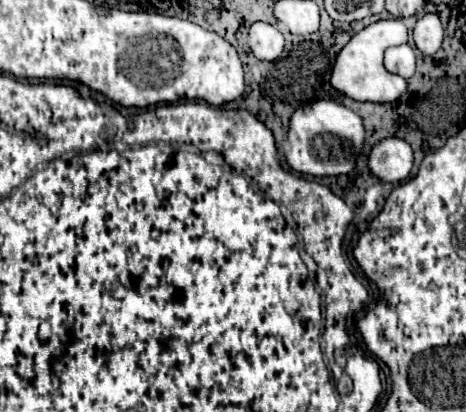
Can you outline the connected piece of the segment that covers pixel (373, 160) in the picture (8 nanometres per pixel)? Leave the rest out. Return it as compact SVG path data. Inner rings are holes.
M398 137L384 139L374 145L368 165L376 177L388 183L404 181L414 165L414 149Z

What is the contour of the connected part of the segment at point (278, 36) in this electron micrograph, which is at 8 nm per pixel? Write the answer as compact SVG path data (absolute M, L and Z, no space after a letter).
M254 23L250 29L250 49L256 59L276 61L284 51L284 35L270 23Z

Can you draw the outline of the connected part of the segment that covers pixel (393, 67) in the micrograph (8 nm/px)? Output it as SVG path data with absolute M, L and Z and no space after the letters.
M408 43L390 47L386 51L384 65L388 67L388 71L392 71L392 73L396 73L400 77L410 79L416 73L416 55L414 55L414 49Z

